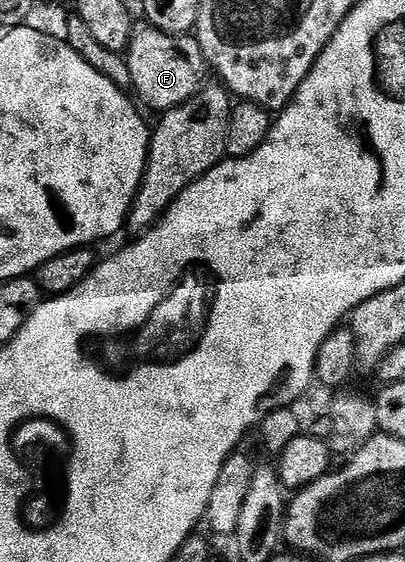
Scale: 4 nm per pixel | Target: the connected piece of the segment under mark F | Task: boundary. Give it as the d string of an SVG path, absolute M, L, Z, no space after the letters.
M137 25L134 26L131 41L123 52L133 82L132 94L142 104L145 102L151 110L157 111L156 113L164 113L183 105L203 86L201 74L207 71L207 67L196 38L189 37L184 40L185 51L181 51L177 43L180 42L176 35L163 33L158 27Z

